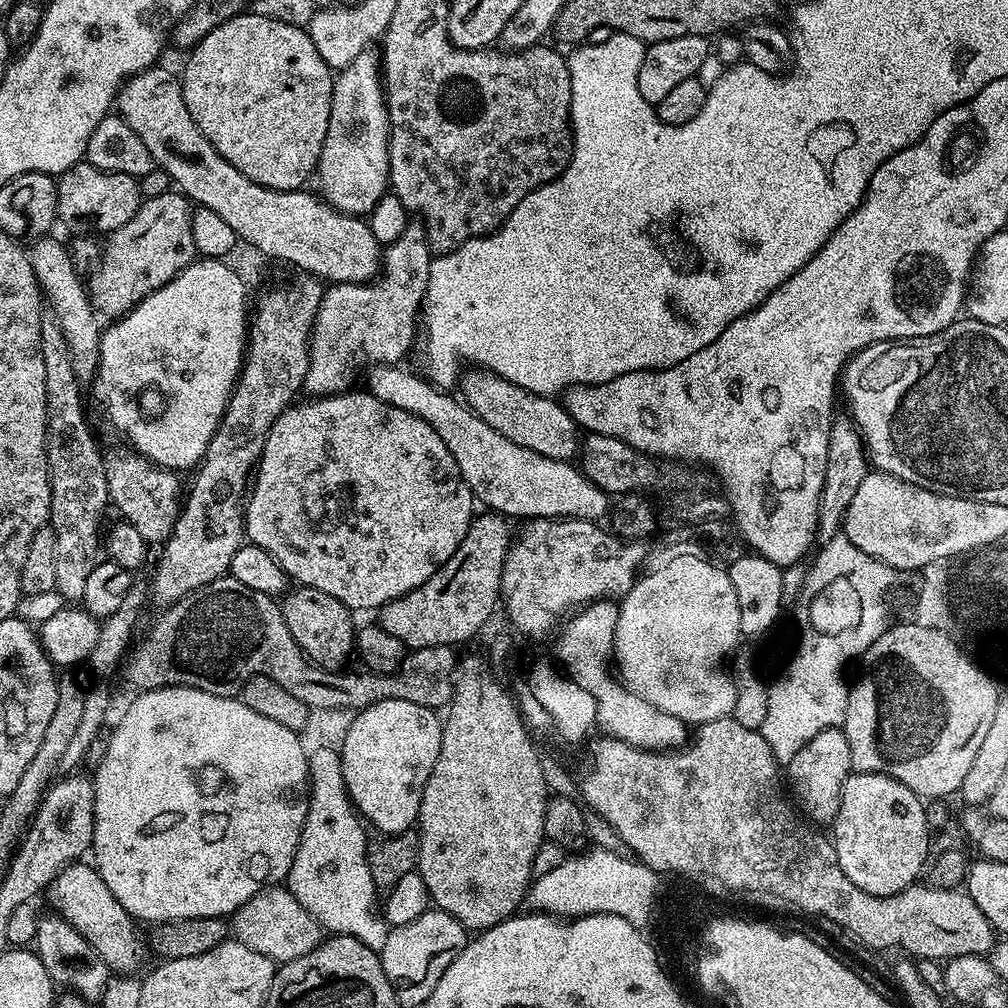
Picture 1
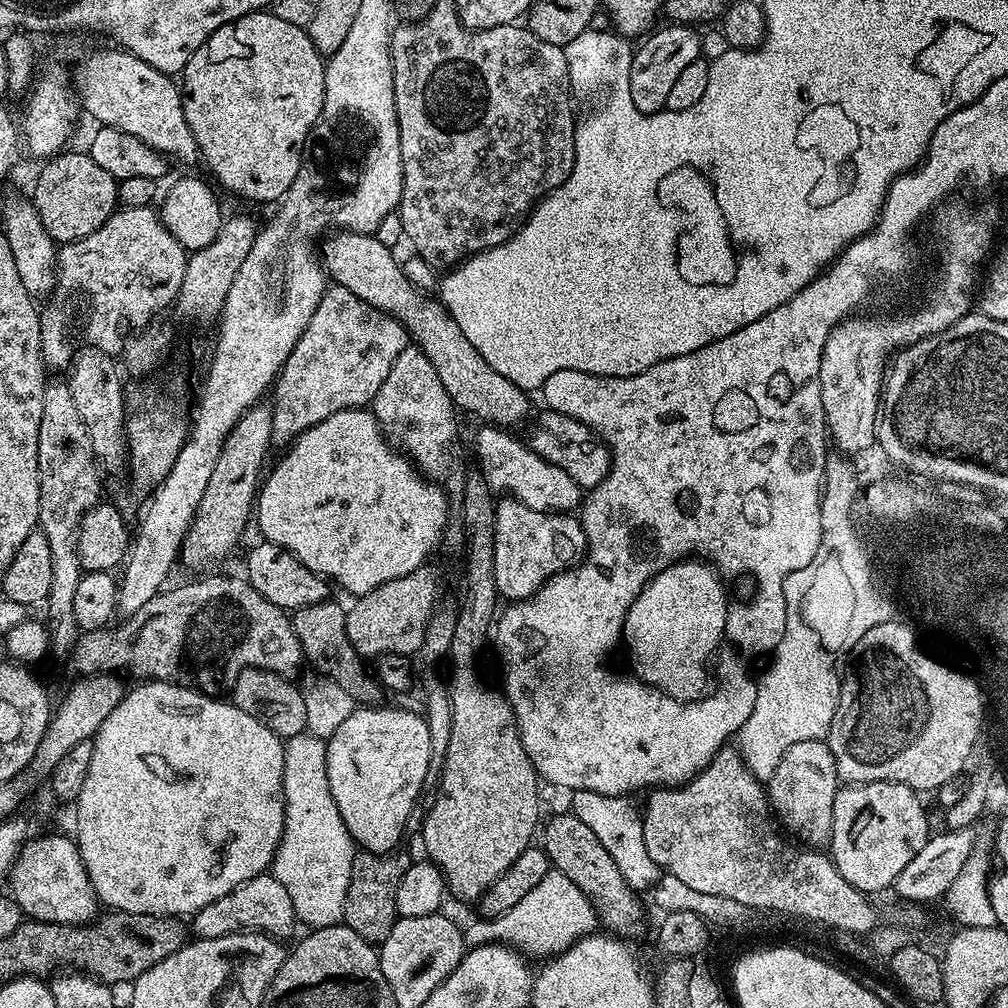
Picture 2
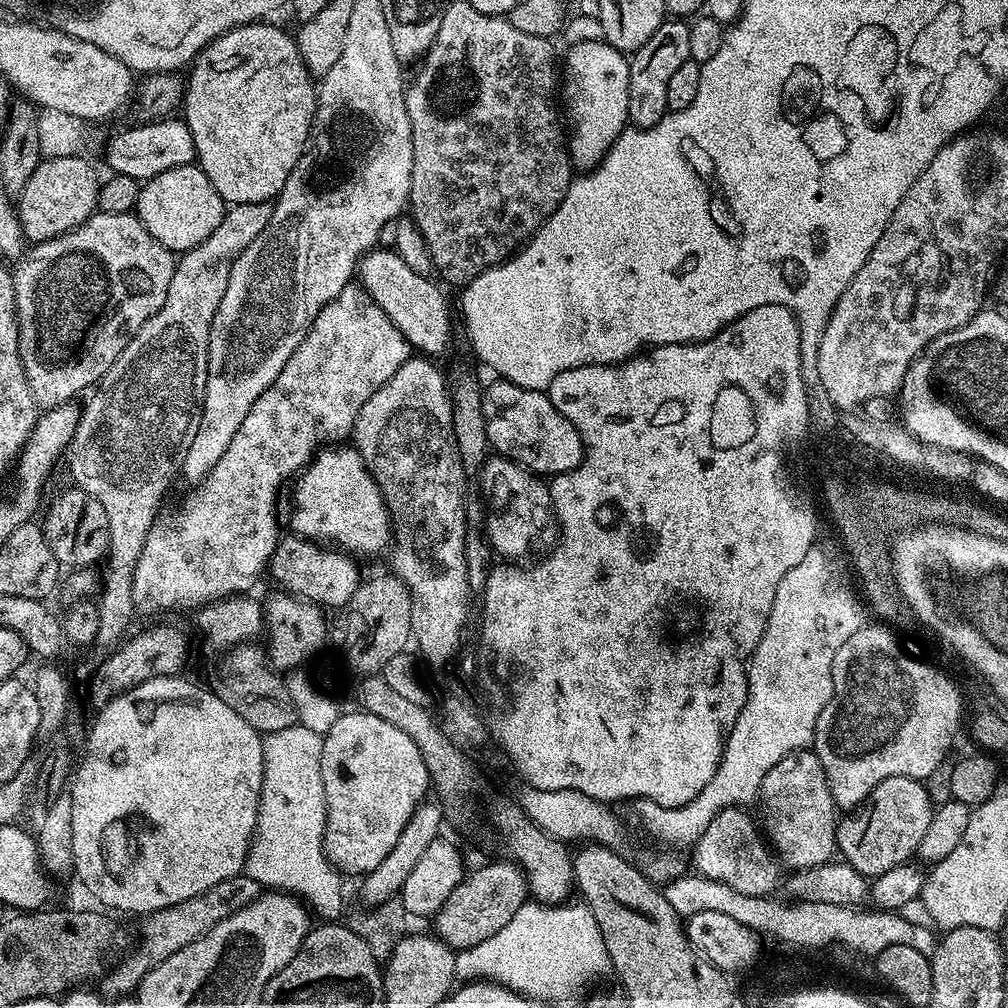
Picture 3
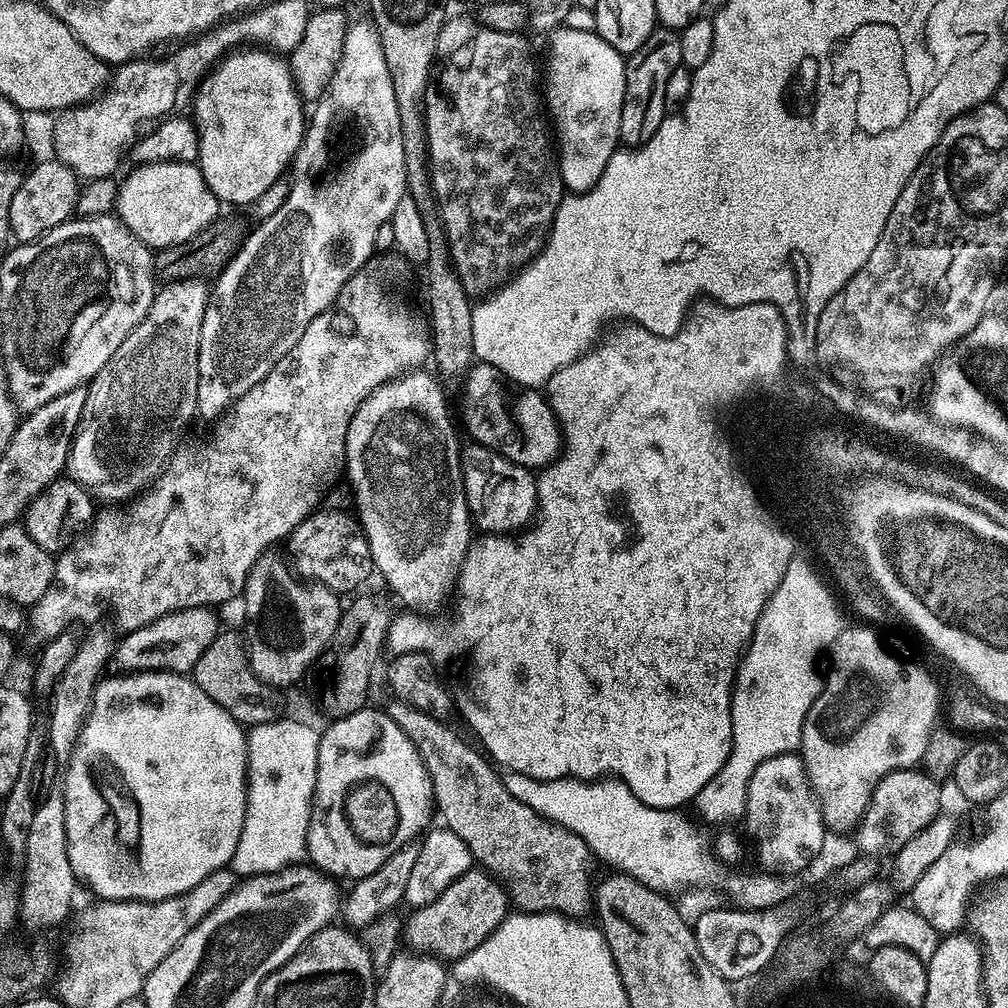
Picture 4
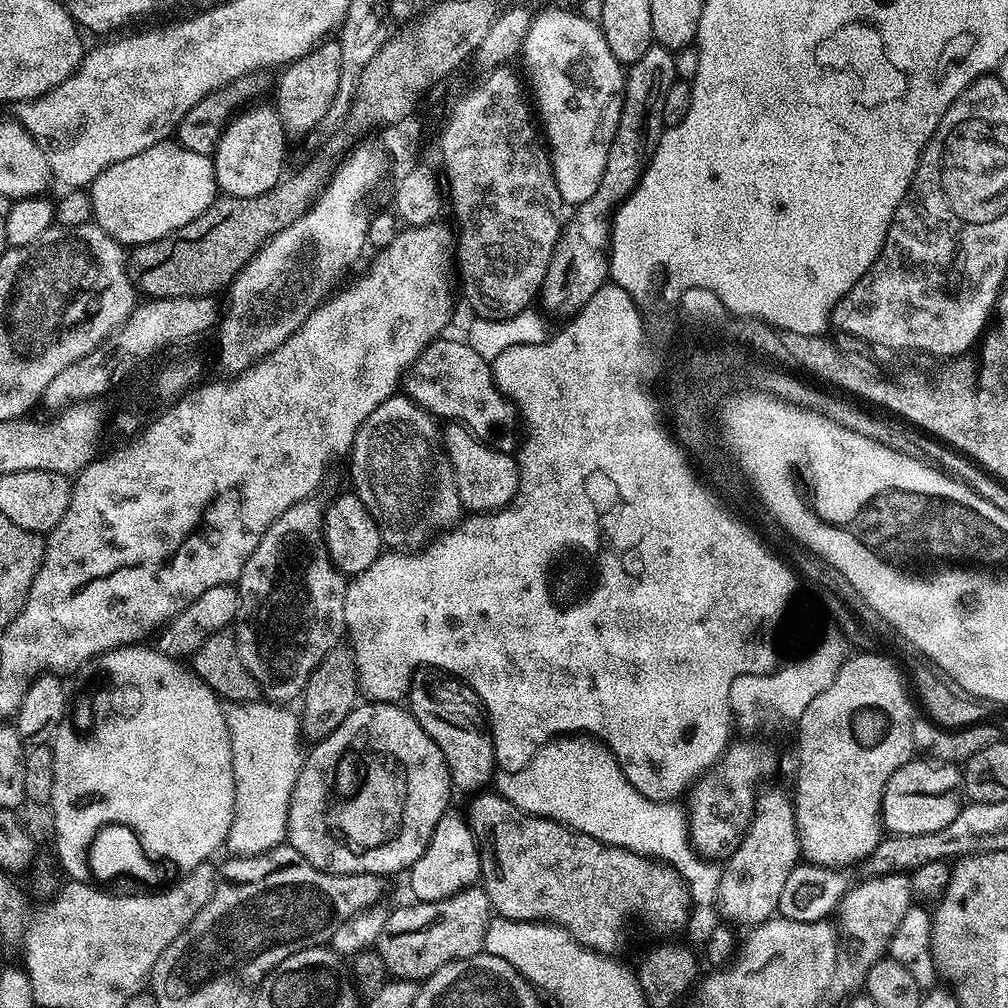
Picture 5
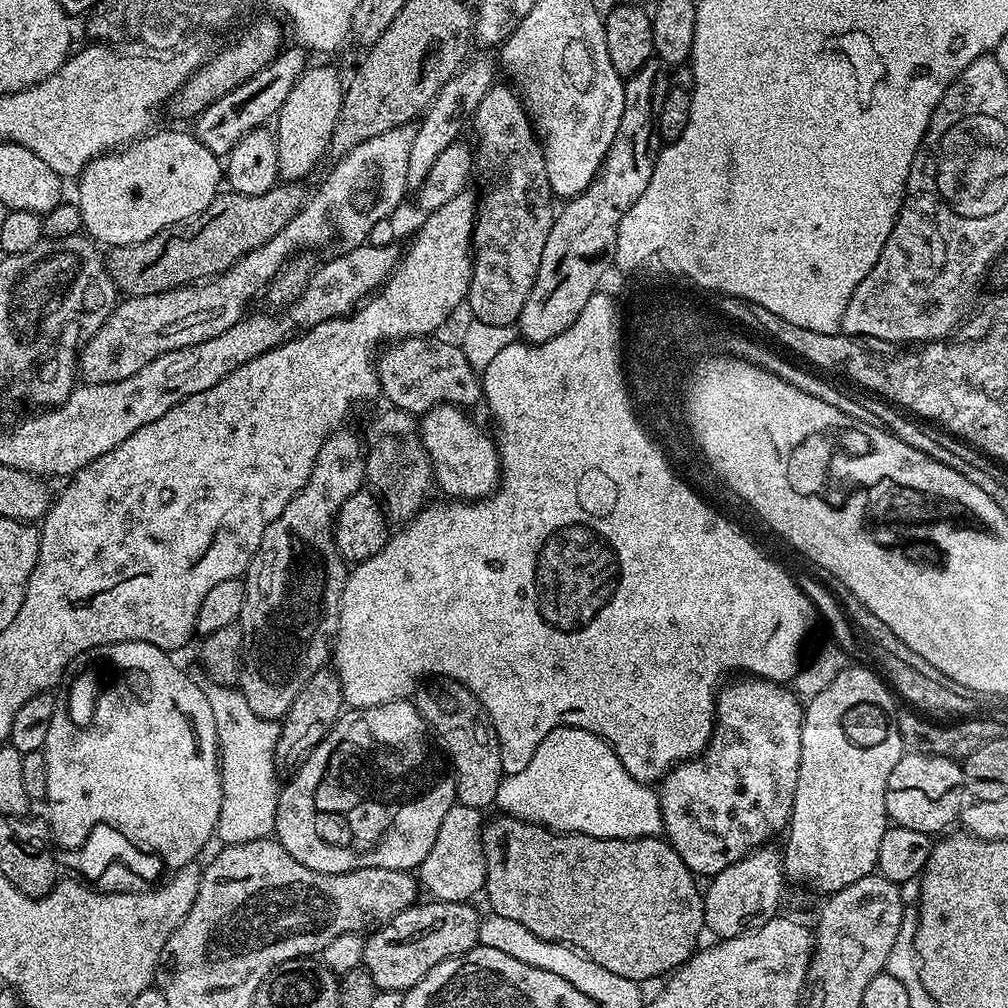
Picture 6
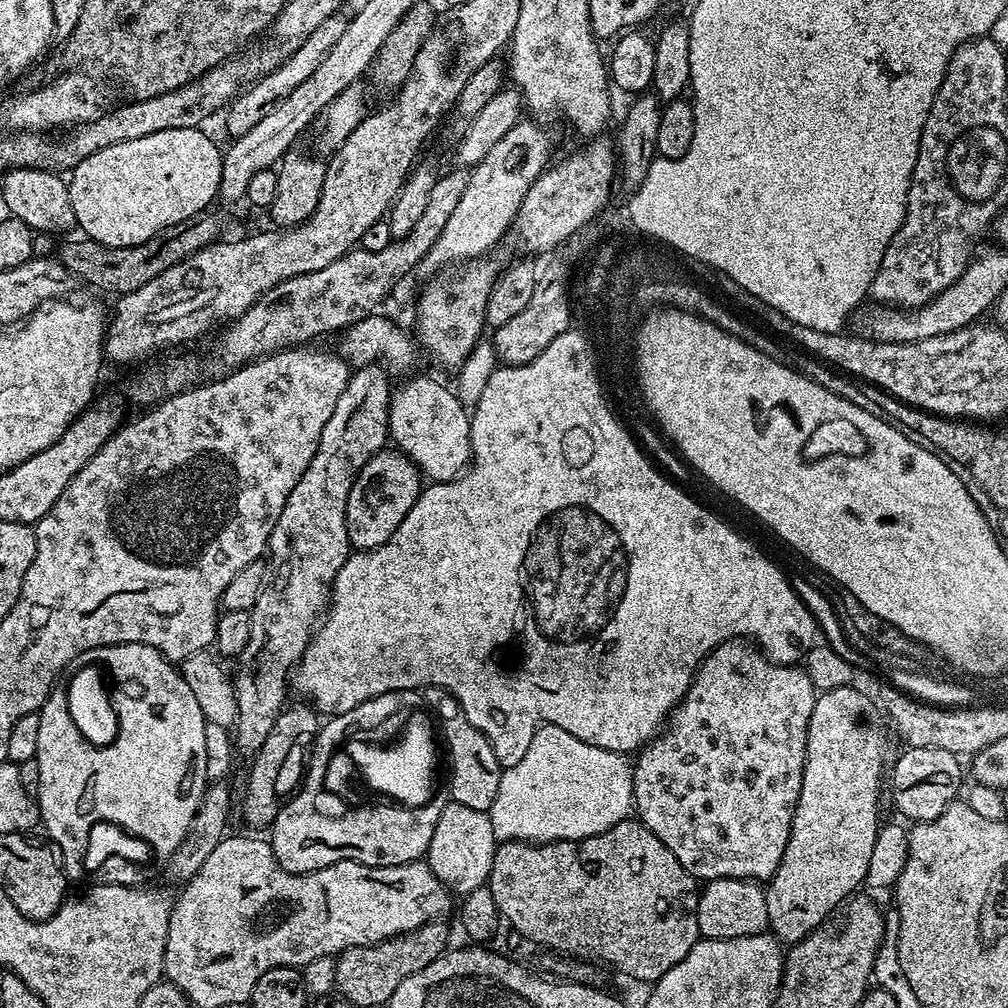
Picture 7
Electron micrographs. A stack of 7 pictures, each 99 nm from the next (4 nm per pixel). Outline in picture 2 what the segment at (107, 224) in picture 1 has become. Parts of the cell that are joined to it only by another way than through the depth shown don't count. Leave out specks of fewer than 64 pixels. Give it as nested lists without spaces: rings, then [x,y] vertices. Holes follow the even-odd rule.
[[[61,151],[45,163],[48,165],[36,176],[36,189],[30,192],[38,218],[42,218],[42,226],[46,226],[46,234],[50,234],[57,245],[69,244],[86,238],[86,234],[94,234],[94,230],[105,224],[118,208],[118,181],[106,174],[106,170],[102,170],[102,166],[98,166],[87,151],[68,151]]]

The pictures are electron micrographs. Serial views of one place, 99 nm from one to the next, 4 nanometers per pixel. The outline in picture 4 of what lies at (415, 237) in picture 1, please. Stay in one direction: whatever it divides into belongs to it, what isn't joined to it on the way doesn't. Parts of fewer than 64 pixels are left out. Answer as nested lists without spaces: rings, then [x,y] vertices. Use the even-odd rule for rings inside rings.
[[[380,254],[369,260],[367,264],[363,264],[348,279],[346,286],[342,286],[334,303],[322,314],[318,314],[318,318],[314,318],[310,326],[306,326],[306,334],[298,338],[298,346],[294,346],[294,350],[290,350],[290,354],[286,354],[286,358],[282,358],[282,362],[278,362],[274,370],[270,370],[270,374],[266,374],[266,378],[258,382],[258,386],[246,390],[246,394],[233,400],[230,410],[224,412],[213,423],[216,425],[212,428],[212,437],[201,448],[196,448],[191,452],[183,446],[177,447],[161,475],[157,476],[131,503],[127,506],[104,506],[101,512],[99,509],[93,515],[90,526],[84,528],[72,543],[55,557],[56,576],[46,590],[46,594],[42,594],[42,598],[38,598],[38,602],[31,605],[27,613],[26,624],[29,629],[32,627],[34,639],[40,640],[39,642],[53,640],[61,636],[63,632],[69,631],[72,628],[71,624],[92,624],[95,620],[102,619],[104,612],[112,615],[112,620],[120,627],[121,633],[133,632],[171,612],[177,612],[183,608],[217,606],[216,604],[224,604],[227,600],[234,599],[235,596],[237,599],[243,593],[244,583],[254,562],[258,562],[258,558],[267,548],[287,541],[292,531],[309,514],[317,511],[322,502],[320,499],[327,494],[328,487],[339,476],[341,479],[345,471],[346,430],[350,430],[350,422],[358,406],[362,406],[362,402],[366,402],[366,398],[370,398],[374,390],[429,363],[430,332],[425,321],[421,317],[420,320],[416,317],[415,310],[408,305],[408,300],[402,293],[392,292],[392,276],[399,274],[400,264],[402,265],[401,257],[396,254]]]

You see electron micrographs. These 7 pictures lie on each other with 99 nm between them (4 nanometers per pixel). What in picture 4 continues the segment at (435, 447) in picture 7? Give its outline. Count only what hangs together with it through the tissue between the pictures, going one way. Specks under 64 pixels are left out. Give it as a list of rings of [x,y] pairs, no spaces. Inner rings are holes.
[[[475,442],[465,443],[461,447],[460,469],[468,511],[481,533],[515,534],[535,517],[536,476],[529,469],[518,466],[491,448],[483,448]]]

